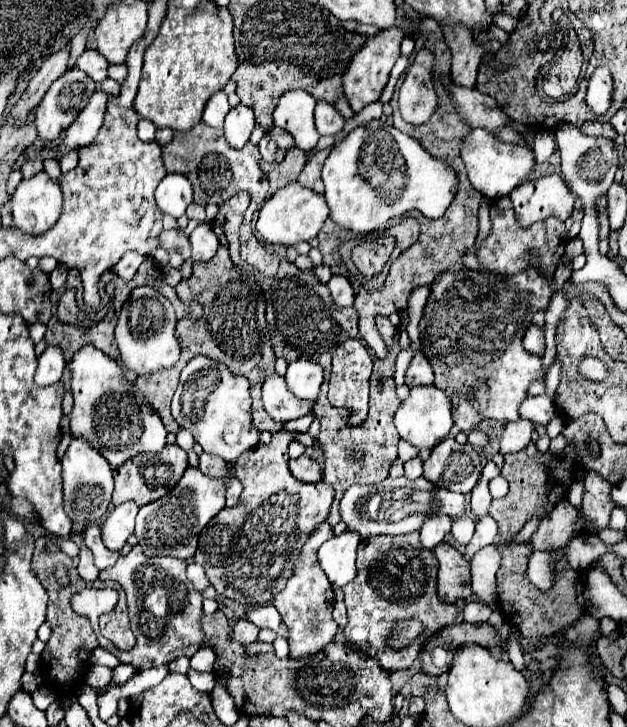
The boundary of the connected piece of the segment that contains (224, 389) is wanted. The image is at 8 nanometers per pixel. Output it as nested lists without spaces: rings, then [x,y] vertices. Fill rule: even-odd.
[[[194,357],[182,371],[180,385],[172,397],[172,417],[188,429],[206,453],[236,461],[240,453],[258,445],[258,431],[252,425],[248,379],[236,377],[222,363],[208,357]]]

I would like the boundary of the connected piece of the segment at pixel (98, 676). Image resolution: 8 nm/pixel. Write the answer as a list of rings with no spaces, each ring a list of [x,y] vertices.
[[[92,665],[84,677],[84,683],[94,687],[94,689],[102,689],[112,681],[112,669],[104,667],[104,665]]]

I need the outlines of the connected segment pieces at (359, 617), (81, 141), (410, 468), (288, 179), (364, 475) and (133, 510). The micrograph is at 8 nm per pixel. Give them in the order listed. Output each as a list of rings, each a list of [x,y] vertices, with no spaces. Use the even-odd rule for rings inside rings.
[[[418,533],[396,535],[396,537],[378,535],[364,539],[358,549],[356,569],[358,569],[356,577],[342,587],[344,603],[348,609],[348,625],[344,627],[344,637],[352,649],[376,657],[384,671],[408,669],[418,659],[422,647],[420,641],[424,641],[438,629],[456,623],[458,607],[440,601],[436,593],[438,561],[430,551],[420,549]],[[398,619],[418,619],[424,625],[422,637],[402,651],[390,649],[386,641],[394,621]]]
[[[96,89],[96,93],[92,93],[88,105],[80,111],[76,121],[64,133],[64,141],[58,149],[60,155],[64,155],[72,149],[78,149],[78,147],[86,147],[88,143],[94,141],[94,137],[100,131],[100,125],[104,121],[106,103],[108,103],[108,93],[104,93],[102,89]]]
[[[415,457],[404,463],[404,476],[410,480],[415,480],[422,476],[423,461]]]
[[[292,147],[286,153],[286,157],[284,157],[284,161],[280,165],[260,161],[260,169],[264,169],[264,173],[268,177],[268,183],[270,183],[270,193],[274,193],[276,189],[280,189],[284,185],[296,182],[304,163],[306,163],[306,153],[296,149],[296,147]]]
[[[378,315],[376,317],[376,325],[378,325],[384,341],[390,347],[390,359],[382,361],[380,363],[380,369],[374,369],[374,373],[372,373],[370,411],[368,411],[368,417],[364,419],[364,423],[360,423],[360,425],[348,425],[350,411],[348,409],[336,409],[336,407],[332,407],[330,401],[324,395],[318,397],[318,403],[314,407],[314,413],[316,413],[316,417],[320,419],[320,425],[322,425],[320,437],[318,437],[318,445],[322,449],[322,459],[324,459],[324,481],[328,485],[332,485],[334,491],[336,491],[336,499],[332,503],[332,511],[330,511],[330,517],[328,517],[328,523],[332,527],[336,523],[340,523],[340,499],[346,493],[346,489],[350,485],[376,485],[376,483],[384,481],[388,477],[390,463],[398,457],[396,445],[398,445],[398,439],[400,437],[398,437],[396,427],[394,427],[394,413],[400,407],[400,399],[394,393],[396,391],[394,389],[394,361],[396,361],[396,355],[400,353],[400,345],[398,345],[400,331],[384,315]],[[382,375],[384,375],[386,381],[384,381],[382,387],[378,387],[378,379]],[[350,449],[362,449],[364,451],[364,457],[360,461],[350,461],[346,457],[346,453]]]
[[[126,501],[120,507],[114,507],[112,513],[104,519],[100,533],[102,541],[110,551],[120,551],[126,545],[126,537],[134,533],[134,519],[138,513],[138,505],[134,501]]]

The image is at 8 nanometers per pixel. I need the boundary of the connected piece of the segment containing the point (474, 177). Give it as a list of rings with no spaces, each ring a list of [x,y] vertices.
[[[472,129],[464,137],[460,157],[468,169],[472,187],[490,199],[506,197],[518,183],[522,183],[534,171],[534,153],[530,147],[502,143],[496,137],[488,135],[488,131],[484,129]]]

